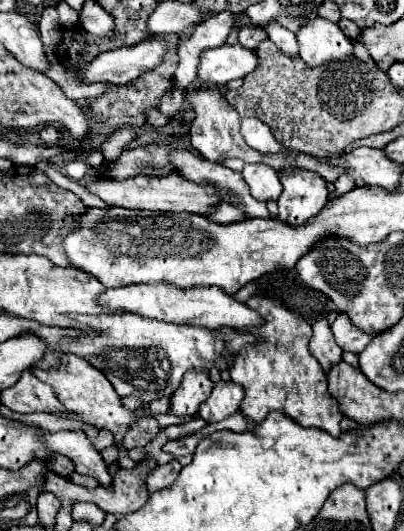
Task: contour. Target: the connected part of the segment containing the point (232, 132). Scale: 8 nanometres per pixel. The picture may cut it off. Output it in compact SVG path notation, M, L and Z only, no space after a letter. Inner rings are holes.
M197 90L197 92L187 92L189 96L189 102L193 104L193 110L195 110L195 120L191 124L191 144L193 148L207 160L211 162L223 162L228 158L239 158L245 163L261 163L267 164L275 170L280 171L285 167L293 166L296 168L305 168L305 170L313 170L317 174L321 174L327 182L335 182L339 178L339 172L325 166L323 161L313 156L292 152L279 153L279 154L259 154L255 152L253 148L249 148L243 140L241 140L241 134L239 134L239 124L241 124L241 118L237 114L237 110L233 106L227 104L227 100L217 92L217 90Z

